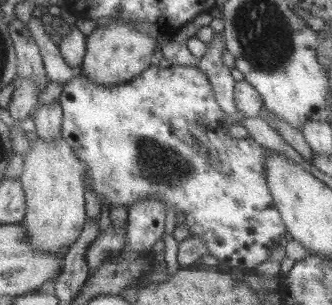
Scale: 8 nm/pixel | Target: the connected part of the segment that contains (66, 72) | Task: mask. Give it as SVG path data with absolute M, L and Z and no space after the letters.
M31 16L27 26L39 46L48 81L61 83L62 86L71 82L78 69L66 63L60 47L50 40L40 18Z

